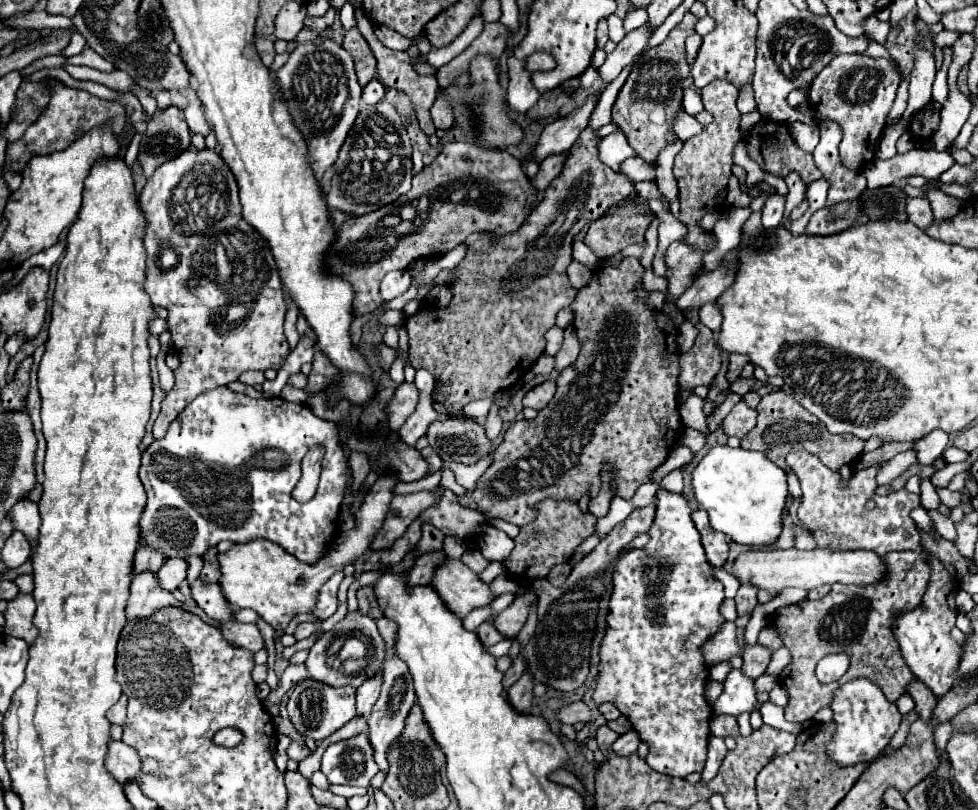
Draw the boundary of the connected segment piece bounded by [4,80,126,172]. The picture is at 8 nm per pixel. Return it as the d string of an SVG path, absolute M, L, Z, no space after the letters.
M54 80L48 86L50 86L50 92L52 92L48 106L44 108L40 118L24 132L24 136L18 142L8 146L4 168L14 170L14 172L22 172L32 156L50 154L50 152L56 152L56 150L66 150L80 134L86 134L92 128L104 126L108 122L112 122L114 136L122 132L122 128L126 124L126 110L124 110L124 106L120 102L102 100L102 98L94 96L94 106L92 106L92 94L86 92L86 90L68 88L68 86L64 86L60 82L54 82Z

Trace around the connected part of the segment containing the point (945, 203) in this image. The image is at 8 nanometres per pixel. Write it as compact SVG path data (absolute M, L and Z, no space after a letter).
M932 188L926 198L930 200L930 206L932 206L932 212L934 212L934 218L936 220L954 218L960 212L960 208L962 208L962 200L956 200L952 196L946 196L938 188Z

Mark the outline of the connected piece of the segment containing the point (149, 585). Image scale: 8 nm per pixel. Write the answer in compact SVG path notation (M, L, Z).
M154 572L134 574L132 584L130 584L130 598L128 598L128 604L126 604L126 618L128 620L146 618L146 616L150 616L152 612L156 612L158 608L164 608L164 606L183 608L218 629L221 626L220 622L209 618L197 605L189 607L184 603L176 602L170 592L162 590L160 580Z

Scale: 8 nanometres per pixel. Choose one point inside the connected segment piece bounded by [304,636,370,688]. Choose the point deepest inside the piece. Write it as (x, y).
(316, 665)

